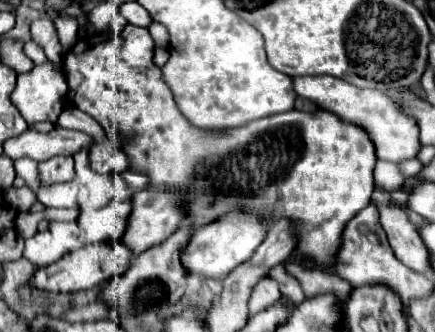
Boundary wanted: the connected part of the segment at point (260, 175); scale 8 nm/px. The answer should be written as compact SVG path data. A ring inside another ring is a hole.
M128 24L124 28L122 34L114 34L108 42L102 44L102 48L91 48L98 45L95 42L94 35L85 35L75 43L66 58L64 58L64 74L66 74L66 82L68 82L68 100L70 104L74 102L76 108L80 108L82 112L90 114L103 128L109 138L114 137L117 133L122 136L122 150L124 154L128 156L128 162L130 162L130 168L134 172L142 172L148 176L150 184L152 186L158 186L158 188L164 188L164 190L170 190L178 196L182 196L184 200L184 224L188 226L206 226L214 220L218 220L222 214L228 214L228 212L248 212L248 214L256 214L256 216L268 216L272 220L280 220L280 218L288 218L292 222L292 228L294 228L294 238L296 238L296 246L294 250L290 252L290 256L286 258L284 262L284 268L288 274L292 274L300 284L302 284L302 290L306 294L306 298L316 298L320 294L332 294L340 304L346 304L350 300L350 294L352 294L352 284L346 282L344 278L340 278L338 274L330 272L328 268L336 264L336 254L342 246L342 232L346 228L346 224L354 218L354 214L358 214L364 206L368 206L370 202L370 194L374 190L374 176L372 176L372 170L374 170L374 162L376 162L376 152L374 152L374 146L368 138L368 134L354 126L354 124L348 124L344 120L340 120L338 116L326 112L326 110L318 110L316 114L306 114L306 112L298 112L298 110L292 110L292 112L284 112L284 114L278 114L278 116L268 116L268 118L262 118L262 120L254 120L242 128L224 128L224 130L206 130L206 128L198 128L198 126L192 126L182 114L180 110L176 108L174 100L172 100L172 94L168 90L168 86L162 82L162 74L160 74L160 68L154 66L152 62L152 56L154 56L154 40L148 32L148 28L140 28L140 26L134 26L134 24Z

